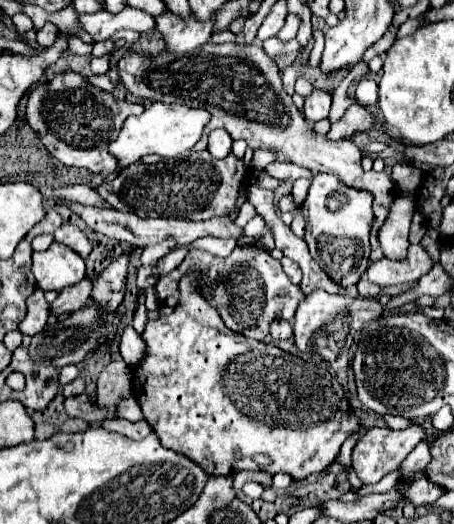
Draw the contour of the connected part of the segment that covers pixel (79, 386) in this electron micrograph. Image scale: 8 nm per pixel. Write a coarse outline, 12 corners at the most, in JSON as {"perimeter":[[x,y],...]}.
{"perimeter":[[85,379],[75,381],[63,387],[63,395],[79,395],[85,391]]}

